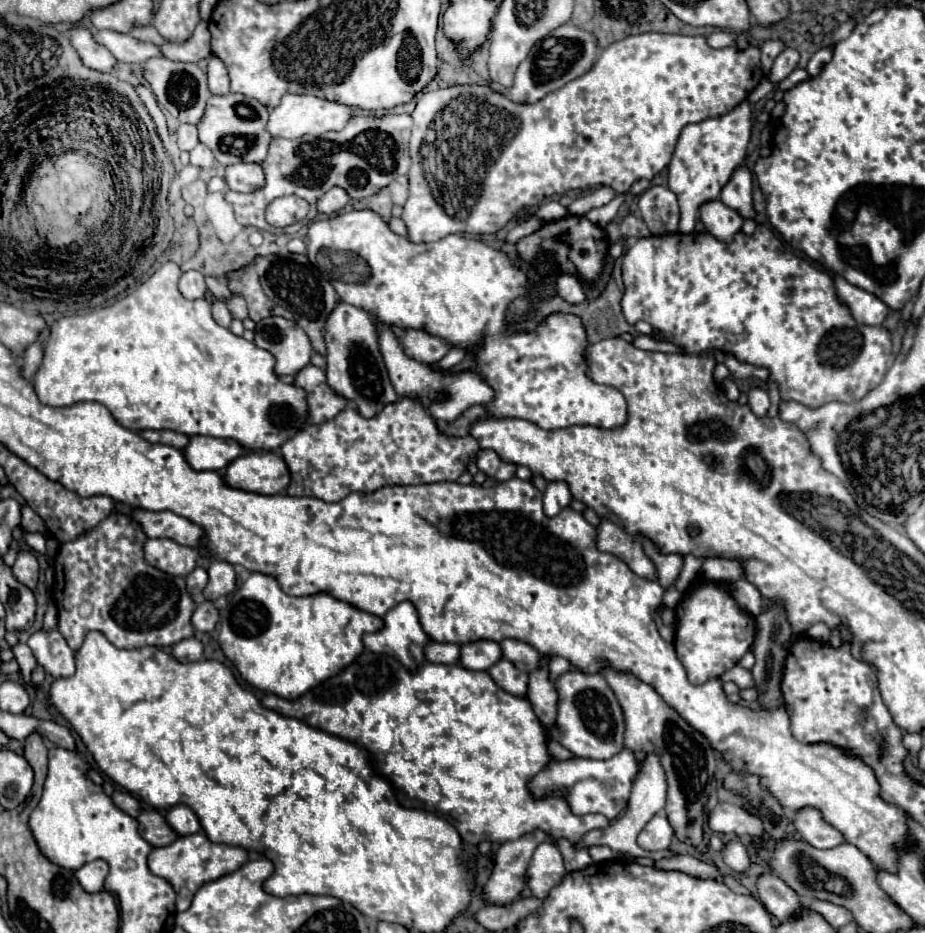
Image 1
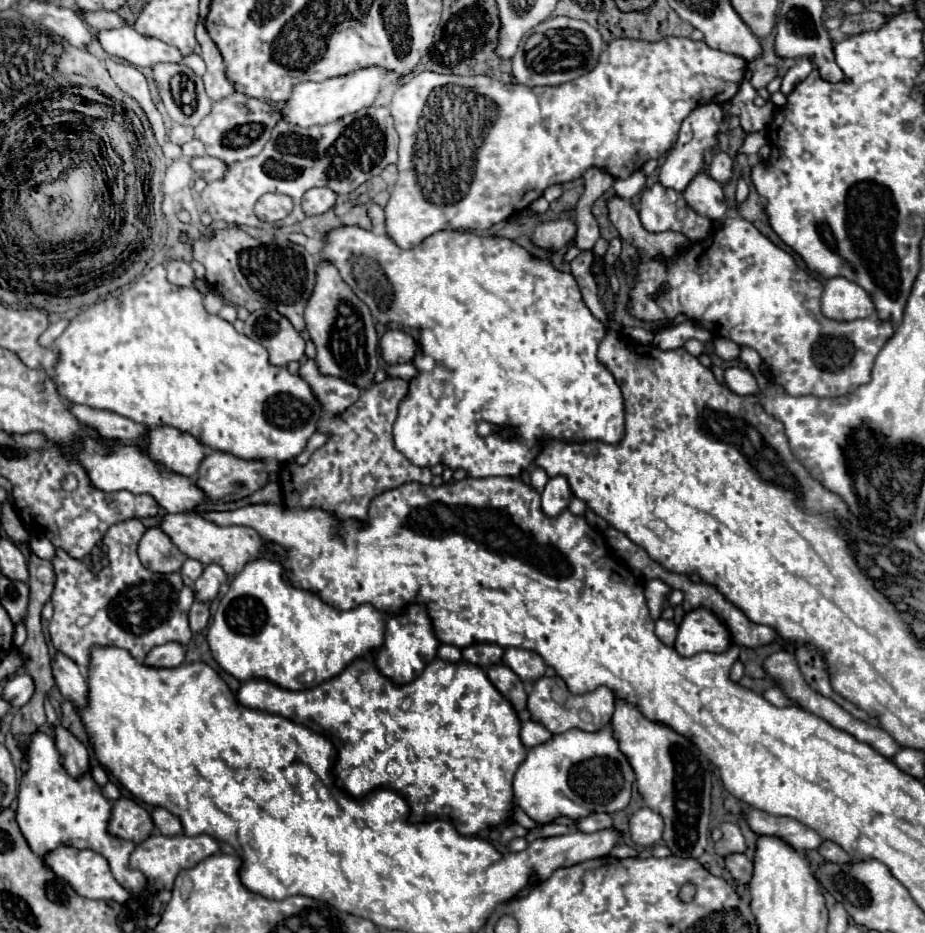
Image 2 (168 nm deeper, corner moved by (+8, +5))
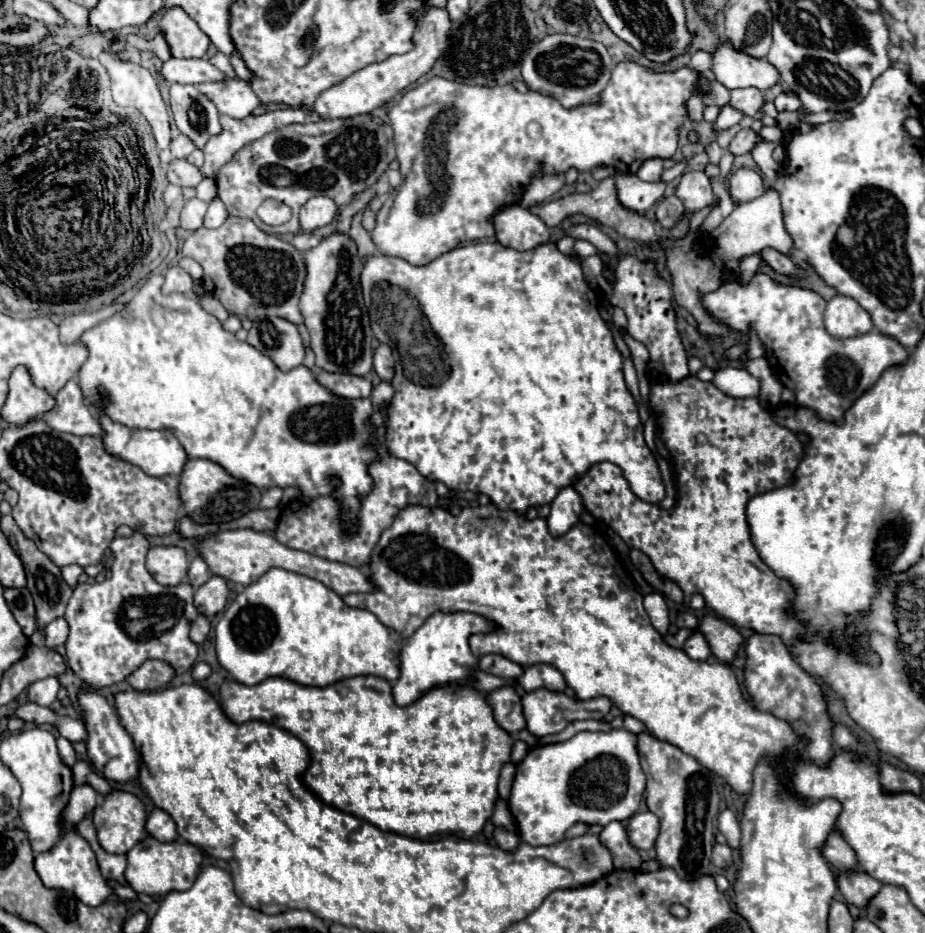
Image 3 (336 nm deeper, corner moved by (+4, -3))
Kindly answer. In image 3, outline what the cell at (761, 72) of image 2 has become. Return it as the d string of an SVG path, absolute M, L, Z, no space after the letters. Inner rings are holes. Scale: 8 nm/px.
M756 87L730 91L730 105L744 115L754 115L762 107L762 101L764 101L764 93Z

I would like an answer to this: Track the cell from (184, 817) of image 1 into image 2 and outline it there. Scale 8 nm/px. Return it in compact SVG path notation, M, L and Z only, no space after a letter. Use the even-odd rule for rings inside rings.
M156 807L152 811L152 819L156 823L156 829L162 833L162 835L180 835L184 831L180 819L176 815L172 815L170 811L162 809L162 807Z

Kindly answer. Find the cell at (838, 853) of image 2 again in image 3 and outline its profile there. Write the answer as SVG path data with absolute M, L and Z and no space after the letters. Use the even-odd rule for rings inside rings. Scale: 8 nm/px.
M842 871L838 875L838 887L846 903L852 903L860 911L864 911L864 907L868 907L868 899L872 899L872 895L880 891L882 883L862 871Z

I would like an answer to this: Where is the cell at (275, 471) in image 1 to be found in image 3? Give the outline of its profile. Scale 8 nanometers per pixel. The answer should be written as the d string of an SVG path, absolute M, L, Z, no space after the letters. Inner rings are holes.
M188 459L178 477L178 487L180 487L184 515L190 517L198 525L226 523L226 521L238 519L238 517L258 509L260 495L262 495L258 487L244 483L240 479L234 479L218 463L212 463L208 459Z

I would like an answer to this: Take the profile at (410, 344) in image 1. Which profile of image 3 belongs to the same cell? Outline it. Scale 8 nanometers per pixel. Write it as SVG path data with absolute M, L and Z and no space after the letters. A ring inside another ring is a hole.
M378 345L374 351L374 371L382 381L390 381L394 375L394 363L392 363L392 351L388 345Z

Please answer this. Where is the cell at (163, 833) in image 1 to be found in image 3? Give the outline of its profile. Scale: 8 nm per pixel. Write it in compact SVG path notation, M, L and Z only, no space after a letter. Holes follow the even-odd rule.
M112 791L108 793L94 809L92 813L92 821L98 833L98 841L100 845L108 851L108 853L128 853L138 841L142 841L148 833L146 833L146 811L142 801L128 793L128 791Z

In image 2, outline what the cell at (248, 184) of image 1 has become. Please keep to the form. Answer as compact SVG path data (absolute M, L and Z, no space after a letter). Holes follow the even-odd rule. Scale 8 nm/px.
M196 157L190 163L192 163L194 171L206 181L222 179L224 171L226 171L226 163L220 161L220 159L212 159L212 157Z

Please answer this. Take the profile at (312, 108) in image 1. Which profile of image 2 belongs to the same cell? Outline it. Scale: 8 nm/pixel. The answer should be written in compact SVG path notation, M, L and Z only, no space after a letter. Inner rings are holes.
M368 67L368 69L360 69L352 75L344 75L344 77L334 77L334 79L326 79L322 83L300 83L292 89L290 99L284 103L284 107L280 109L280 115L286 123L298 125L298 127L312 127L312 125L324 125L324 123L334 123L336 119L342 119L344 115L356 113L364 107L370 107L378 95L380 83L386 79L386 71L380 67Z

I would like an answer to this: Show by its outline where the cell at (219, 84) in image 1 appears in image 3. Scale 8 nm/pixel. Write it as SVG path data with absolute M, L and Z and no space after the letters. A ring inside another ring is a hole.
M226 79L222 83L200 83L198 91L206 95L220 113L232 119L244 119L252 115L260 103L252 87L238 79Z

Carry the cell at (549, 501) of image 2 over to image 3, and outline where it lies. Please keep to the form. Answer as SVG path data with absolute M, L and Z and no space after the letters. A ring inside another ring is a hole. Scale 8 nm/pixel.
M564 487L552 501L548 529L552 531L552 535L564 535L564 531L570 531L580 521L582 511L582 499L576 493L576 489Z

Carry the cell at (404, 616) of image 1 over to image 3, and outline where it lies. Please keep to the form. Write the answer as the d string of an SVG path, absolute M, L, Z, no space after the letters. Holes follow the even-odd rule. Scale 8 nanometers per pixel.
M434 613L422 627L402 641L400 677L392 687L396 705L406 707L432 687L448 687L452 683L468 685L468 675L478 671L478 657L472 653L468 639L476 633L490 633L494 627L492 621L476 613Z

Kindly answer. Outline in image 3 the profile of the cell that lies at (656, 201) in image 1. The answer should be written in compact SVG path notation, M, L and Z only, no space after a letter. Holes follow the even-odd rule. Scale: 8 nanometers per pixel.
M670 195L660 201L660 205L656 209L656 217L662 227L672 227L676 221L680 221L684 217L684 205L680 203L680 199L676 195Z

